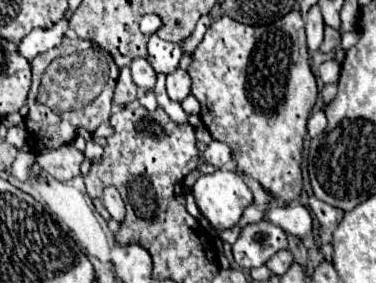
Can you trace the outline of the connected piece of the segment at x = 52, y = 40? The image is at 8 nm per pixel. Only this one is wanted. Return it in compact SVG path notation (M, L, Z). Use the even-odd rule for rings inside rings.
M63 17L59 23L55 23L51 29L35 29L29 35L23 37L23 41L17 45L17 53L21 57L25 57L27 61L31 61L37 53L45 53L47 49L59 45L61 37L65 35L69 27L69 19Z

